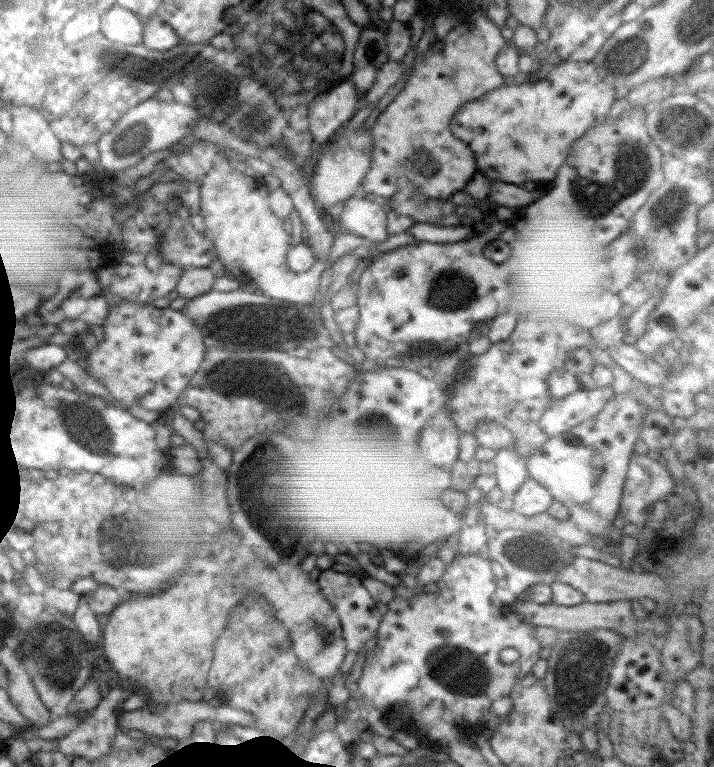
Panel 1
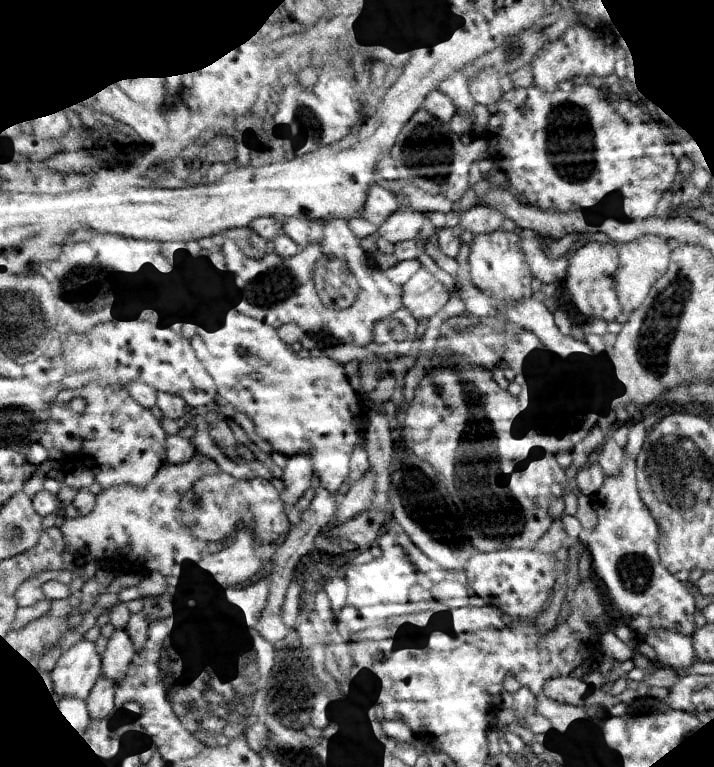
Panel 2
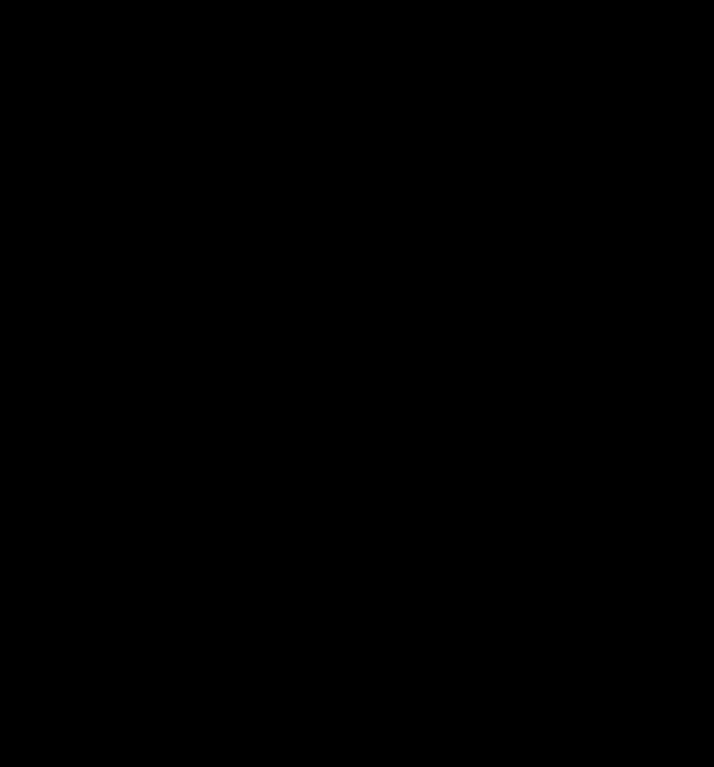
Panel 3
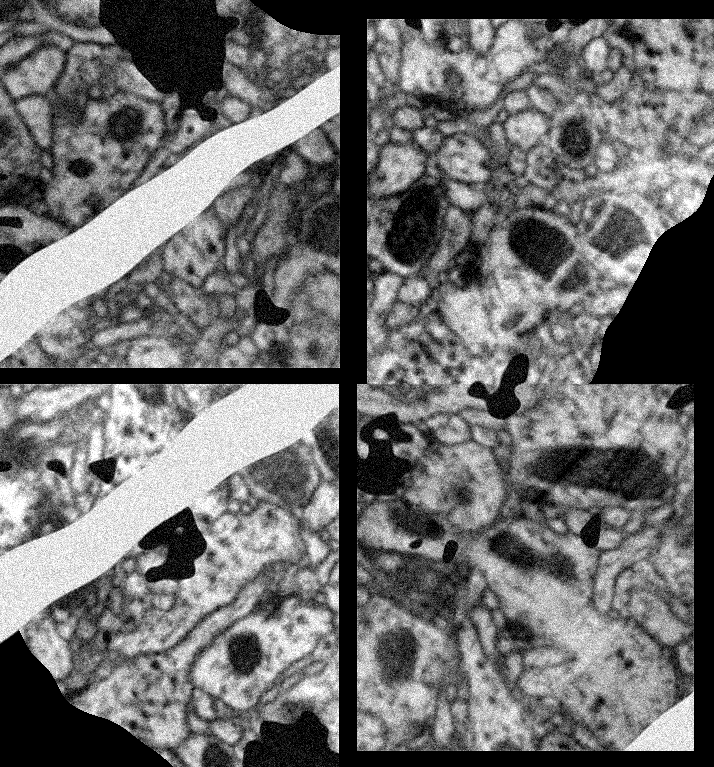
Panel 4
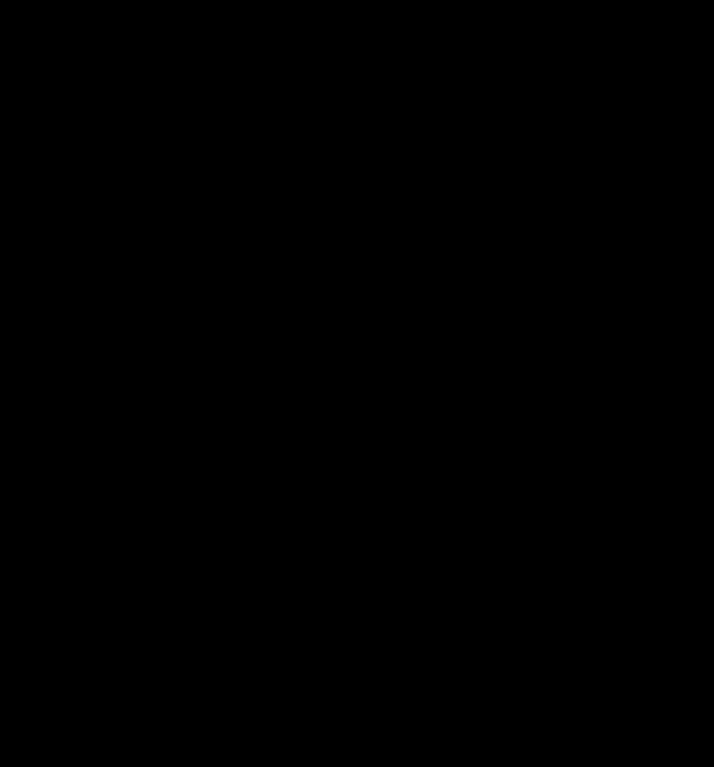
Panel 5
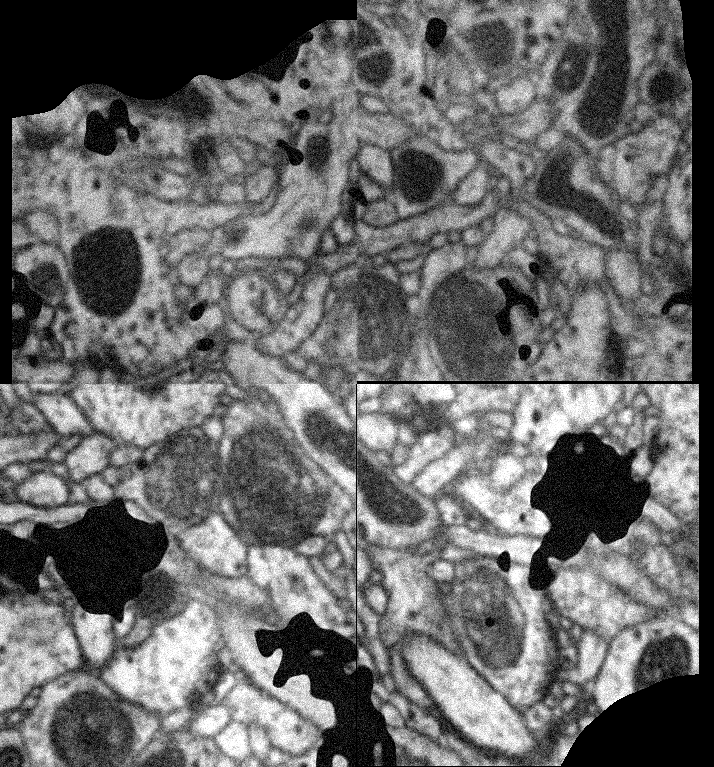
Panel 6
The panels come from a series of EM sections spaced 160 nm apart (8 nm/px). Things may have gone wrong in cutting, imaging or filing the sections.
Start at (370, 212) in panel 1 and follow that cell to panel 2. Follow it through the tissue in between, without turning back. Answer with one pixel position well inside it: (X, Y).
(297, 479)

